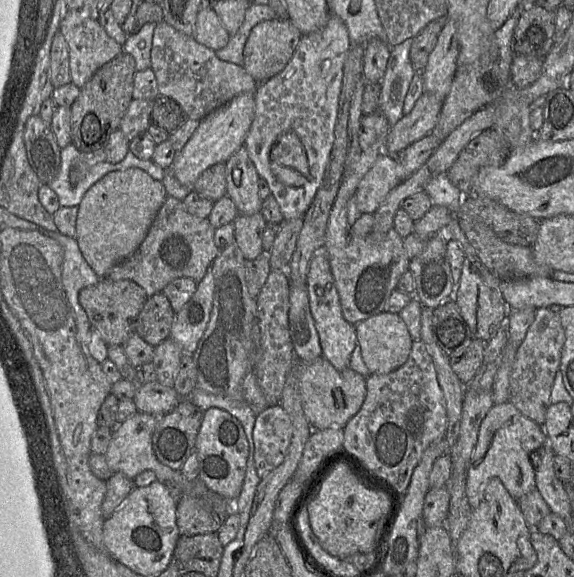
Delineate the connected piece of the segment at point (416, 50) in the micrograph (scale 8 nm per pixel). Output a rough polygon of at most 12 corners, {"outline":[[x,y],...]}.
{"outline":[[448,17],[431,21],[413,38],[410,59],[423,73]]}

